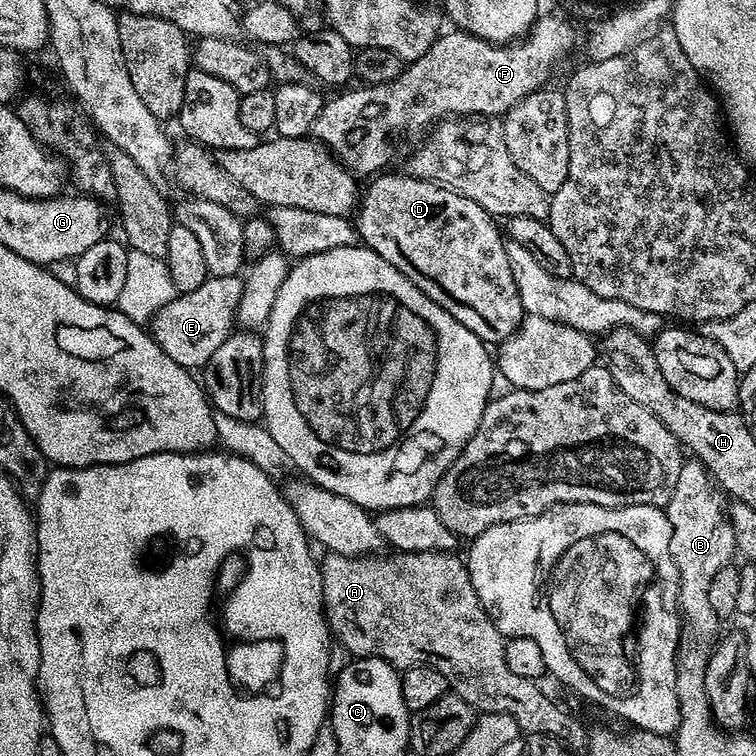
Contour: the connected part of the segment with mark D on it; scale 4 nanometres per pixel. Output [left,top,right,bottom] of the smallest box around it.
[354,174,526,346]

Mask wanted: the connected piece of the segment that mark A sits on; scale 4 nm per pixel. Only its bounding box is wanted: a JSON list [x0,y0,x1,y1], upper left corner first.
[319,551,589,753]

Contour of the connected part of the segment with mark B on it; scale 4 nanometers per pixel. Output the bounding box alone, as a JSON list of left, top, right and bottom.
[666,458,737,636]

